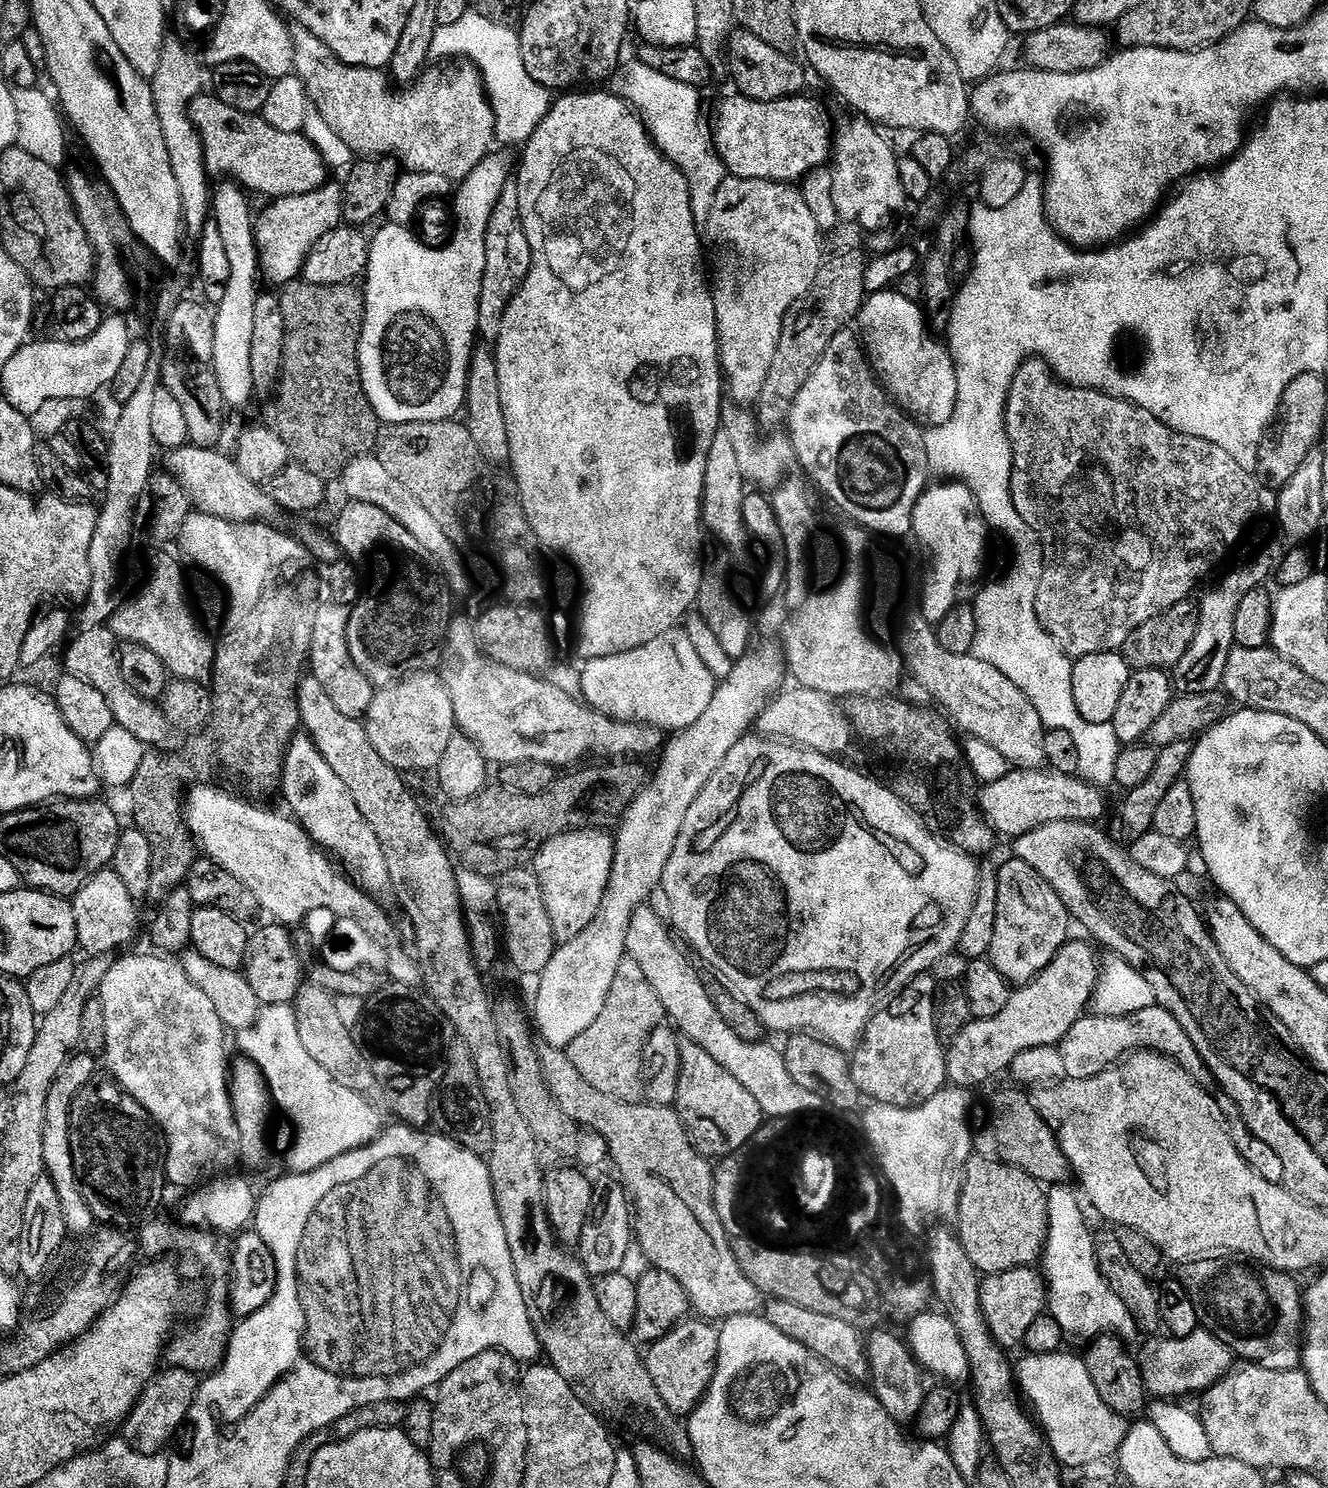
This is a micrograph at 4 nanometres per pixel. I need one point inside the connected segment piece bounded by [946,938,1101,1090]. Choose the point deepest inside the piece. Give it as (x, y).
(1040, 1013)

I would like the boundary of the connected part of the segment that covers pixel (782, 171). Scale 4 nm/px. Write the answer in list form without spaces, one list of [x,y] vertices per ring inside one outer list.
[[[739,94],[733,95],[733,100],[728,100],[720,108],[720,117],[716,120],[716,136],[714,132],[714,151],[717,156],[722,158],[727,175],[746,178],[747,180],[774,180],[777,182],[800,182],[804,175],[813,172],[816,168],[825,167],[829,163],[830,157],[834,152],[834,131],[832,124],[828,121],[828,116],[812,100],[807,100],[807,95],[801,94],[791,96],[789,100],[775,100],[774,102],[758,102],[757,100],[747,100]]]

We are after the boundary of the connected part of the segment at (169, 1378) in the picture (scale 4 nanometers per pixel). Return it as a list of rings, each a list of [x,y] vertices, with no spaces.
[[[169,1366],[157,1371],[150,1383],[144,1387],[140,1401],[132,1407],[132,1412],[124,1421],[122,1438],[136,1452],[151,1456],[163,1453],[164,1447],[171,1442],[172,1435],[174,1440],[177,1433],[185,1427],[197,1387],[198,1376],[192,1372]]]

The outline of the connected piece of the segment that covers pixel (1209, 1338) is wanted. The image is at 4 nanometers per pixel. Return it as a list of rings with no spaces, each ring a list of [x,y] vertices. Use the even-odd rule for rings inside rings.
[[[1197,1330],[1181,1340],[1167,1338],[1152,1352],[1143,1365],[1144,1384],[1156,1398],[1180,1398],[1191,1392],[1203,1394],[1215,1387],[1234,1367],[1234,1353],[1214,1334]],[[1233,1360],[1233,1361],[1232,1361]]]

